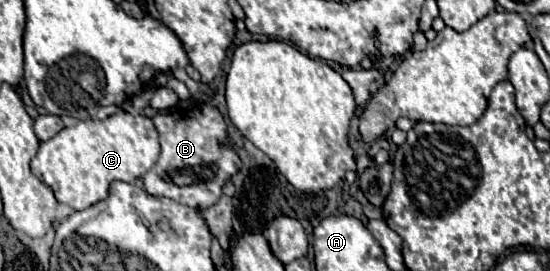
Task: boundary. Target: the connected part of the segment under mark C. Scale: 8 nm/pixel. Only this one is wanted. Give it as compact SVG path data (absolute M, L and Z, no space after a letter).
M119 111L103 121L79 121L41 143L37 155L31 159L31 171L53 189L59 203L81 211L103 201L113 181L133 183L137 177L145 175L155 165L157 157L159 139L151 119Z

